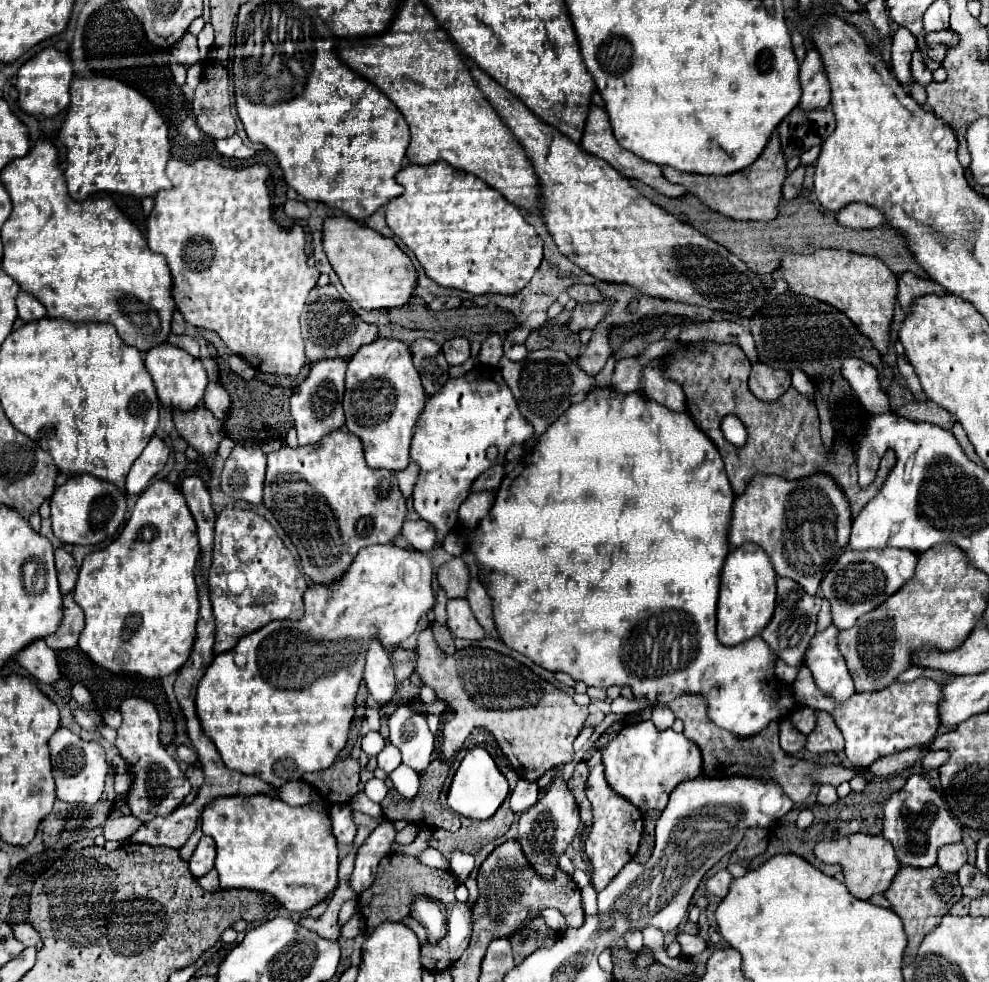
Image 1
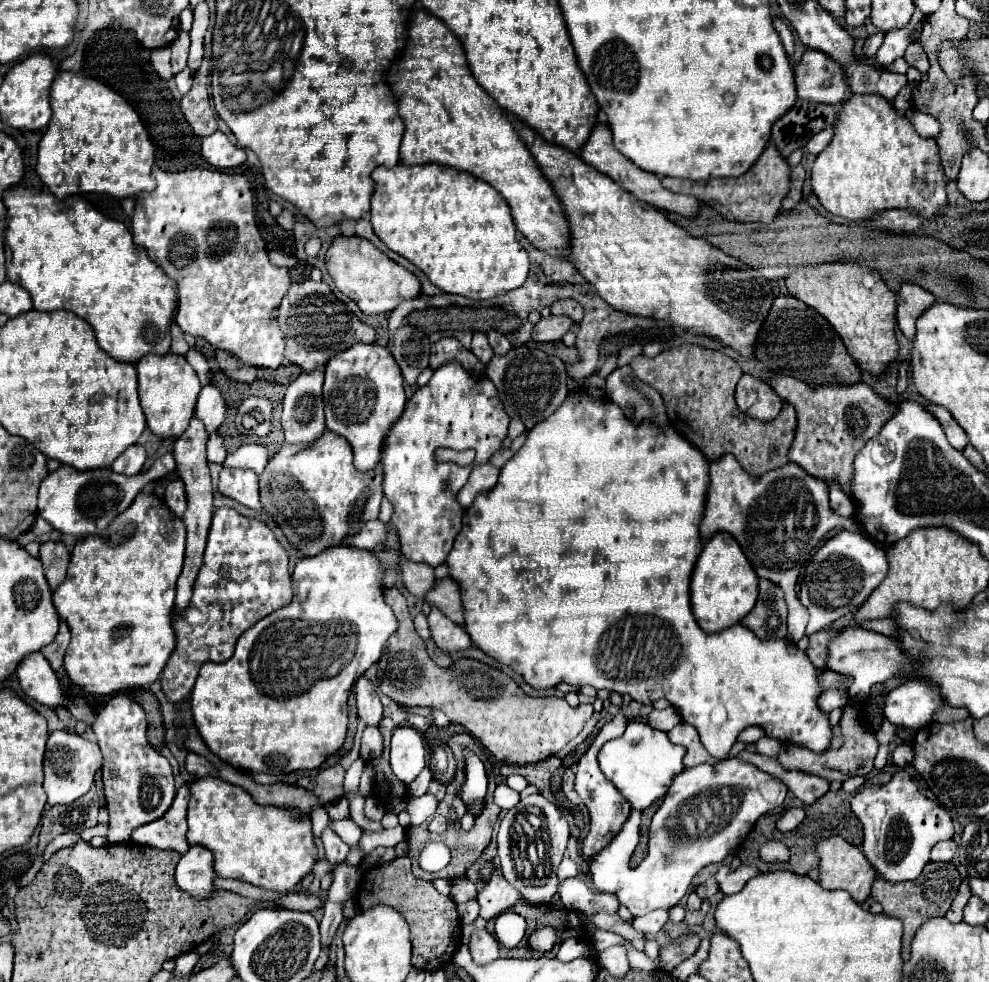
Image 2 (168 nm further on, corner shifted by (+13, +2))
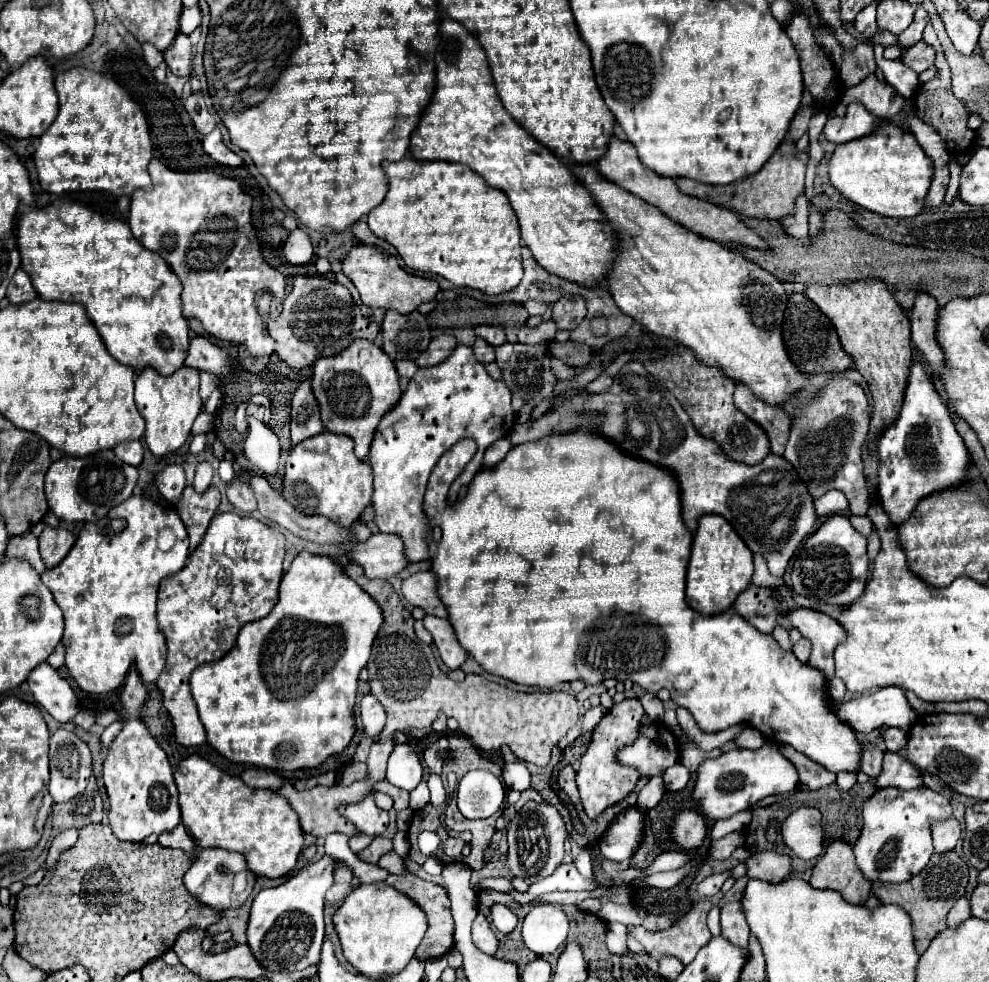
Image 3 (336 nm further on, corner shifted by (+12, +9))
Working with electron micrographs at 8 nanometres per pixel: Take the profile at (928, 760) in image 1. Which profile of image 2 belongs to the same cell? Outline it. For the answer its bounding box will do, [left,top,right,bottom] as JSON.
[892,744,914,768]

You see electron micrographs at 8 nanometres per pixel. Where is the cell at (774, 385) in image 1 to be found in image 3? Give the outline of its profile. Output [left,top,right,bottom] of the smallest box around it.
[735,385,791,455]

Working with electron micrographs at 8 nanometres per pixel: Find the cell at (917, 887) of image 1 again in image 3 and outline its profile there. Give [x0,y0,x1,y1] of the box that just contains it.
[873,851,969,955]

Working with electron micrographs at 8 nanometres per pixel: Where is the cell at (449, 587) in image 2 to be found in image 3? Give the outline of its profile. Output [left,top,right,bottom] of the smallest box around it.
[401,571,447,617]

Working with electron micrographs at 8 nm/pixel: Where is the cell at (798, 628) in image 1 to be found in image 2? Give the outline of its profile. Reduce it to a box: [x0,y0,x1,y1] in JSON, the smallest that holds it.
[742,580,788,640]

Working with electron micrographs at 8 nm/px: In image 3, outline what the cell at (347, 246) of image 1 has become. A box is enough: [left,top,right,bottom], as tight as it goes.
[343,245,439,315]

